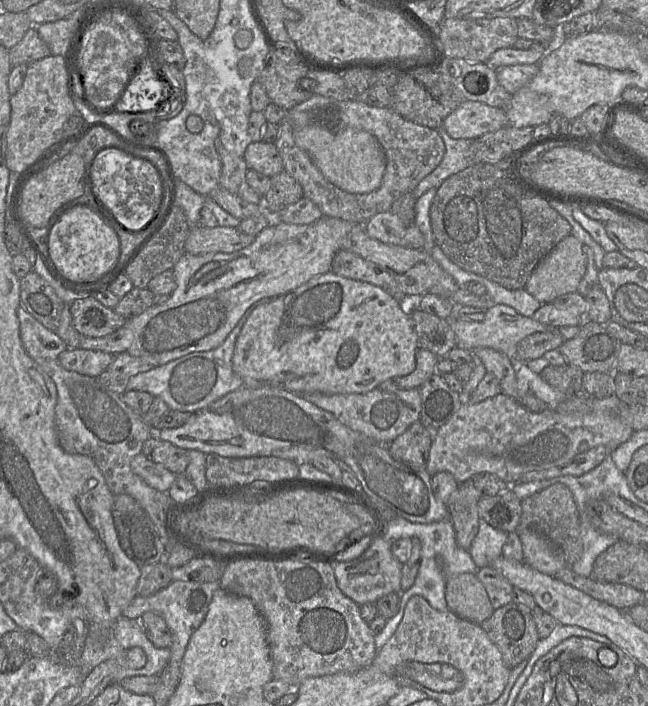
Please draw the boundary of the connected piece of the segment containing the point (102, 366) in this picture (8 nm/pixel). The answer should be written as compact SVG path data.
M70 349L58 356L58 361L67 370L90 377L98 377L113 362L114 355L86 349Z

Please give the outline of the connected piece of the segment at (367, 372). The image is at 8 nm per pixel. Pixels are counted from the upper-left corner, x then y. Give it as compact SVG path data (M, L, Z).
M329 271L313 277L292 291L271 298L268 303L258 305L246 320L236 340L232 359L233 370L242 378L243 386L248 388L277 388L300 394L305 392L321 392L325 394L369 392L386 380L406 376L415 370L418 338L407 306L393 298L379 286L342 277Z

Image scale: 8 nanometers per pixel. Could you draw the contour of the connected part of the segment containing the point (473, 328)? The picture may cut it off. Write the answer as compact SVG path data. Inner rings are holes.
M497 304L488 308L482 321L459 319L449 321L449 324L456 335L457 346L470 350L471 352L481 347L492 348L505 353L513 361L516 345L525 337L535 332L545 332L550 330L550 328L558 328L558 332L562 335L564 341L566 341L574 338L580 330L580 326L548 327L532 317L521 315L514 308L504 304Z

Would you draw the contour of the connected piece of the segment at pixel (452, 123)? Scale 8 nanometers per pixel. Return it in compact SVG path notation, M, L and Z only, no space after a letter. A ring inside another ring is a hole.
M464 100L442 123L442 127L454 139L476 139L507 125L506 109L469 100Z

